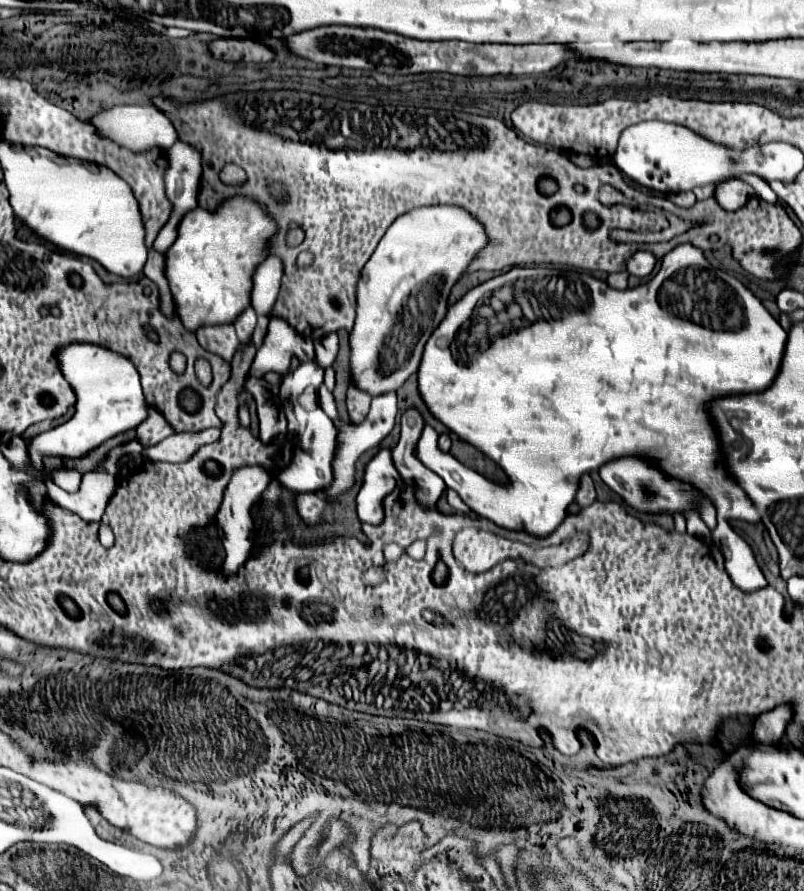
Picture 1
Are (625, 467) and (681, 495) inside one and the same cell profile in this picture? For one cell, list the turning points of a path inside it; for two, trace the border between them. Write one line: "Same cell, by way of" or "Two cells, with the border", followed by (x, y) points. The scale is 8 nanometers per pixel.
Same cell, by way of (645, 480)

